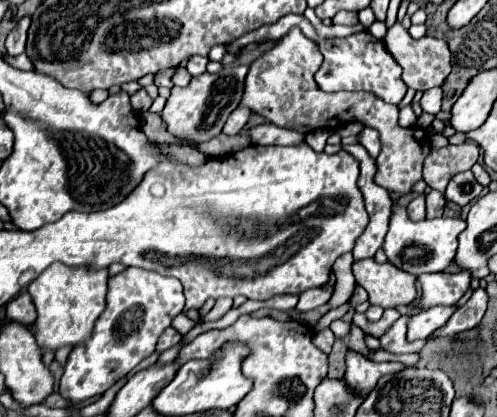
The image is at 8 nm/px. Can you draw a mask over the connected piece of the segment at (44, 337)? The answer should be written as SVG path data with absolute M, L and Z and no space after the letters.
M63 263L49 265L27 289L39 313L35 321L37 343L41 343L43 349L57 351L61 345L77 345L89 339L95 319L107 307L107 281L109 271L105 267L67 267Z

